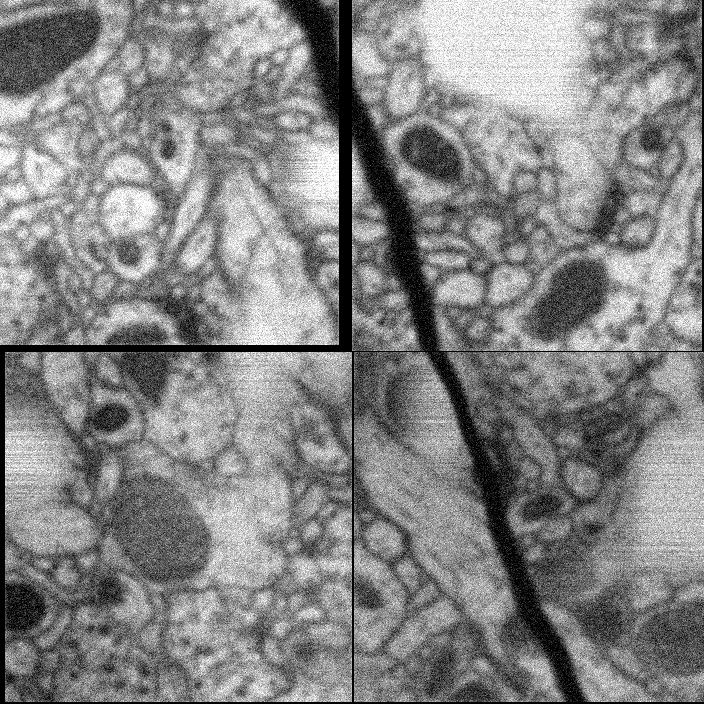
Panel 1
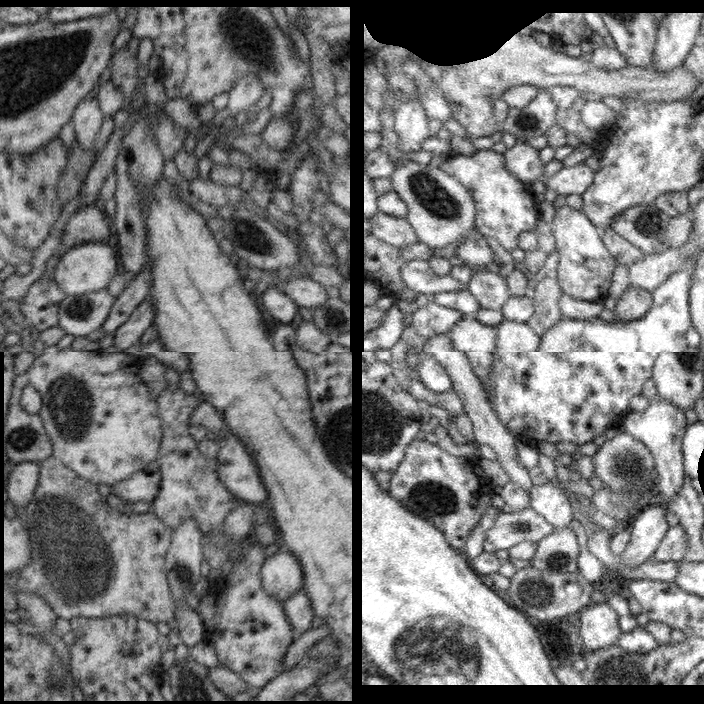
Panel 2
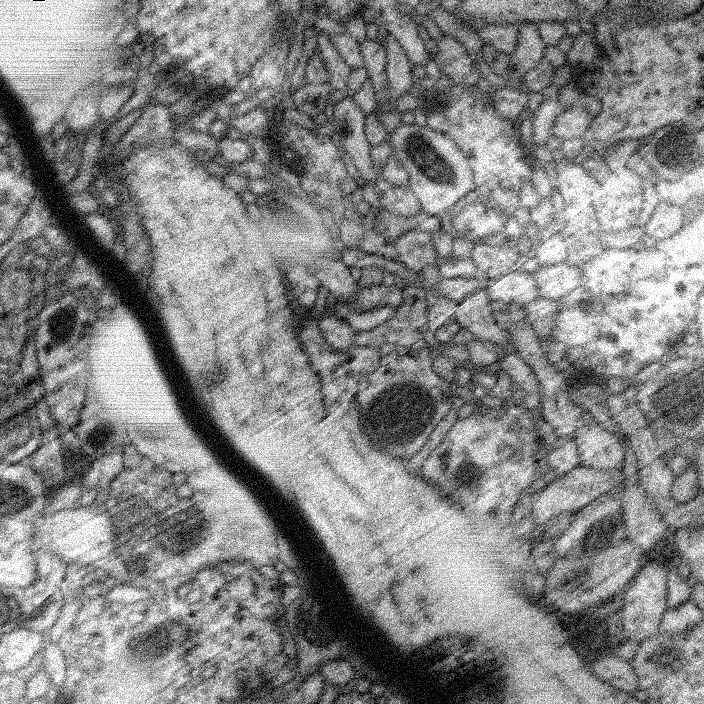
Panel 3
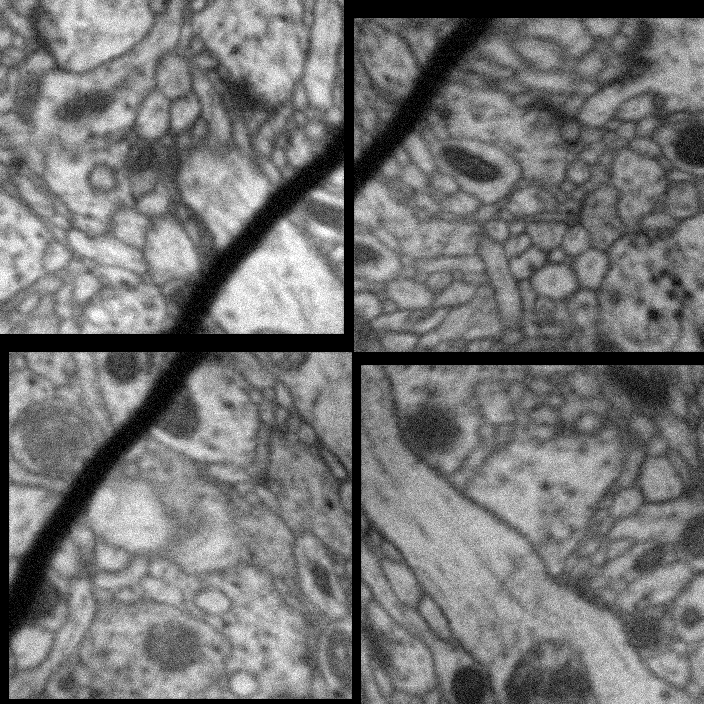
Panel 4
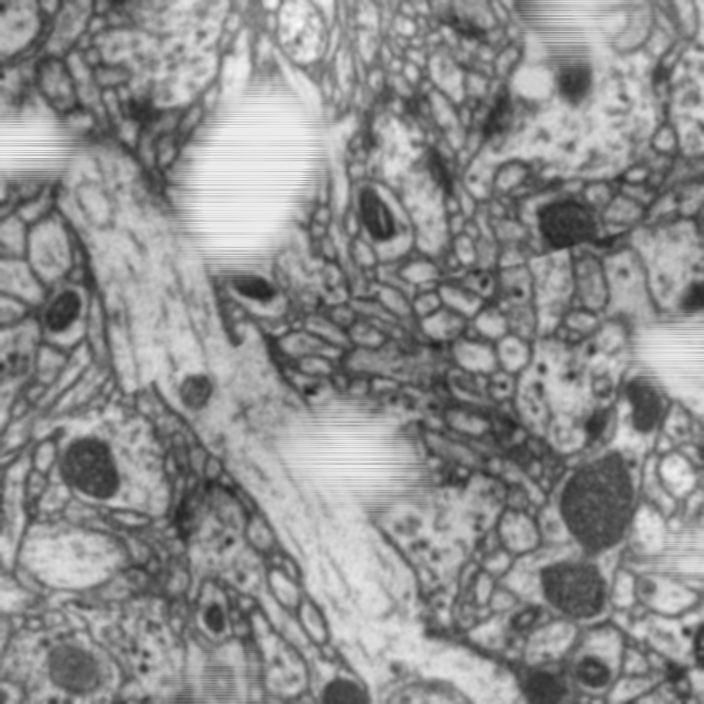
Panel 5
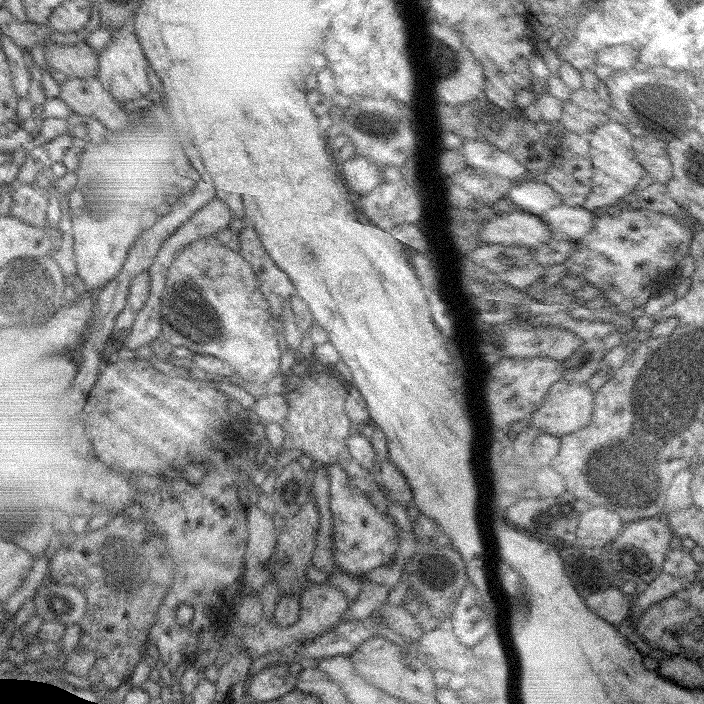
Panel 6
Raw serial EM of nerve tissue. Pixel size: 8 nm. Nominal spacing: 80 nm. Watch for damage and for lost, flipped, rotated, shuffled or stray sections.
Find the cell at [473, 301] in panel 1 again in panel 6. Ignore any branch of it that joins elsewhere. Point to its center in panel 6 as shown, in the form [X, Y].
[512, 228]

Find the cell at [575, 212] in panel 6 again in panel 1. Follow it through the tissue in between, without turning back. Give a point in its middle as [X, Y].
[507, 282]

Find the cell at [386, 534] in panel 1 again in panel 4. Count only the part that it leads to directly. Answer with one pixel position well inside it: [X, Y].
[403, 583]

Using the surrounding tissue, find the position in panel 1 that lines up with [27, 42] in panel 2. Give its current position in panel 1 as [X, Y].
[37, 19]

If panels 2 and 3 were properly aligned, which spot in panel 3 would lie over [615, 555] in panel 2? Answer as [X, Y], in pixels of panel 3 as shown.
[672, 499]

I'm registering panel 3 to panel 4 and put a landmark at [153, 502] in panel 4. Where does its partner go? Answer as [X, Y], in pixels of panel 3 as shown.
[122, 517]

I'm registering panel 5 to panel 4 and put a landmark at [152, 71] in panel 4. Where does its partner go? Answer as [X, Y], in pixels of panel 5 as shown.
[41, 81]

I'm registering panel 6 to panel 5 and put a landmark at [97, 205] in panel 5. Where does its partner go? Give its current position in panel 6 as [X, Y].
[182, 44]

